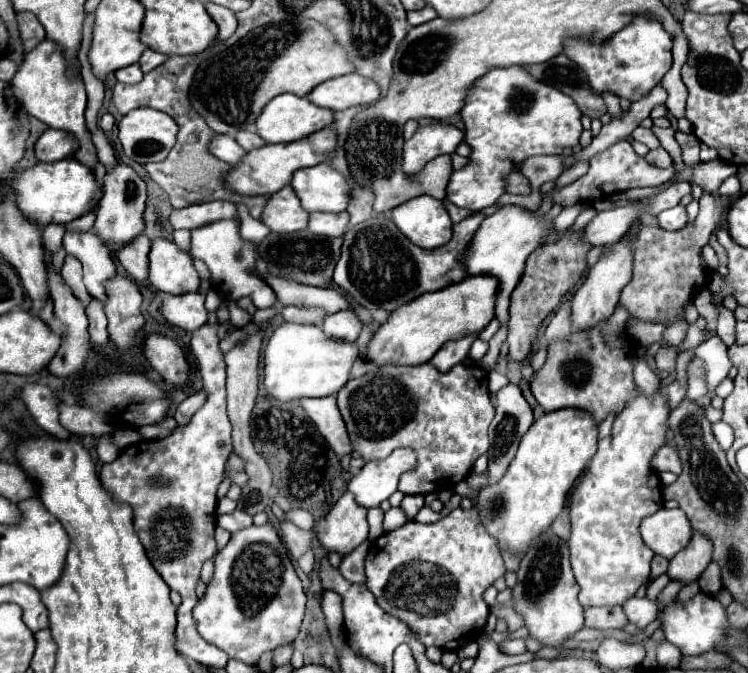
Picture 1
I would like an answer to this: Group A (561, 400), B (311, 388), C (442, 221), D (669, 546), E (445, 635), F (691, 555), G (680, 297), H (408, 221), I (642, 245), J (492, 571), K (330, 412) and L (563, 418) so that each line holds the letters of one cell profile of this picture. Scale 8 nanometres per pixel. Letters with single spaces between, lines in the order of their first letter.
A
B
C H
D
E J
F
G I
K
L

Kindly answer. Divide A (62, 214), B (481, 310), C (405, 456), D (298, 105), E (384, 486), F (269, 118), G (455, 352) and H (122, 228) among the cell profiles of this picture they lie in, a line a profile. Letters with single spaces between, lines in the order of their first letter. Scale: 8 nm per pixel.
A
B
C E
D F
G
H

